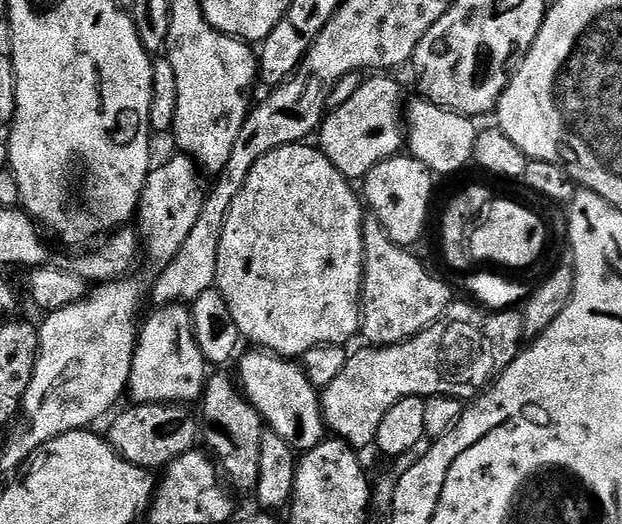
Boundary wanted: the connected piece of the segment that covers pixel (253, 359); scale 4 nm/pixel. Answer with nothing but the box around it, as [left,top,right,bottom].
[237,351,325,454]

